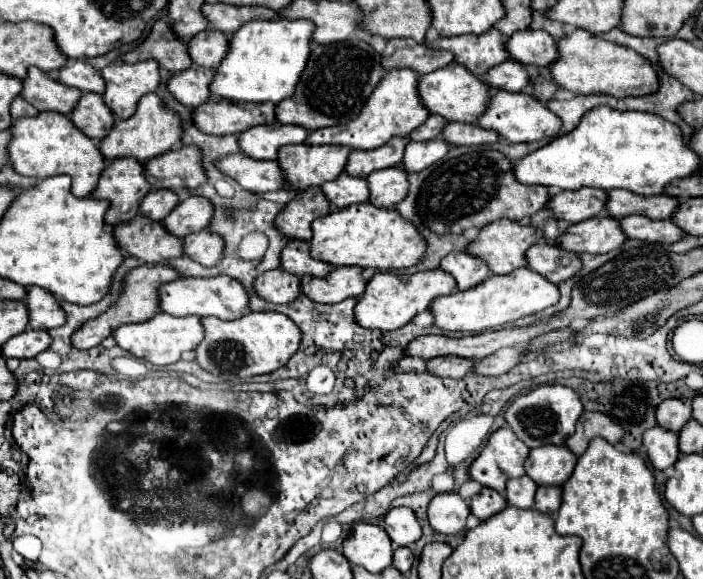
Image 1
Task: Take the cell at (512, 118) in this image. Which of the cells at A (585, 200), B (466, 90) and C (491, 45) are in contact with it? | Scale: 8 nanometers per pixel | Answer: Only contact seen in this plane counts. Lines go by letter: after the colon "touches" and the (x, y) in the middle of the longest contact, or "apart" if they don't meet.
A: apart
B: touches (485, 107)
C: apart

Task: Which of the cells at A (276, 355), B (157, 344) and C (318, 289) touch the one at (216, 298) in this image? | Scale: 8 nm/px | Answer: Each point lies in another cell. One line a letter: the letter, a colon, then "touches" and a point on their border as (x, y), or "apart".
A: touches (225, 319)
B: touches (181, 316)
C: apart

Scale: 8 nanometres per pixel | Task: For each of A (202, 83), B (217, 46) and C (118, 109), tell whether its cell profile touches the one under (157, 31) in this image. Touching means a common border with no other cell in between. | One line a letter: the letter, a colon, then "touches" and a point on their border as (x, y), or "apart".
A: touches (184, 70)
B: touches (189, 53)
C: touches (143, 60)

